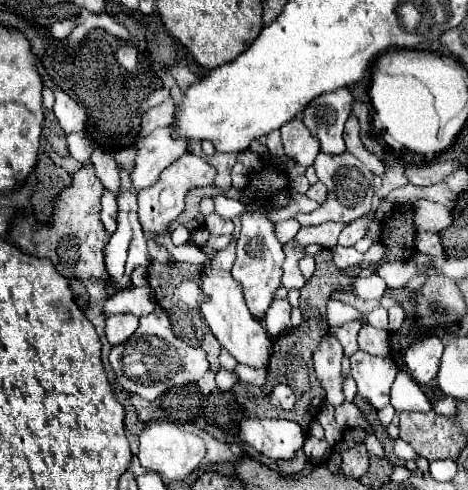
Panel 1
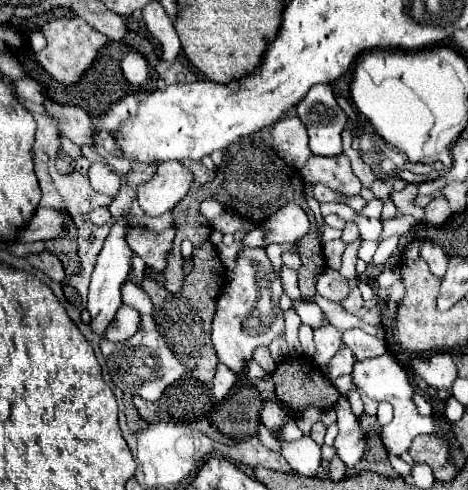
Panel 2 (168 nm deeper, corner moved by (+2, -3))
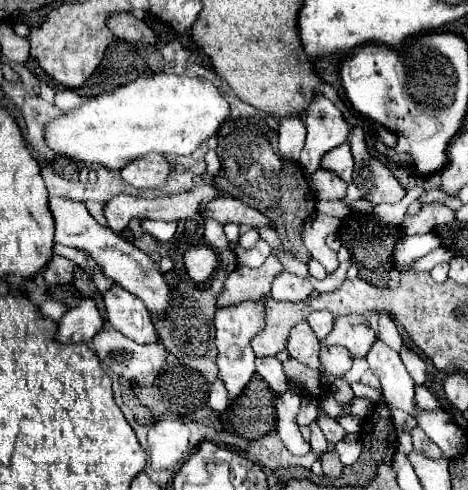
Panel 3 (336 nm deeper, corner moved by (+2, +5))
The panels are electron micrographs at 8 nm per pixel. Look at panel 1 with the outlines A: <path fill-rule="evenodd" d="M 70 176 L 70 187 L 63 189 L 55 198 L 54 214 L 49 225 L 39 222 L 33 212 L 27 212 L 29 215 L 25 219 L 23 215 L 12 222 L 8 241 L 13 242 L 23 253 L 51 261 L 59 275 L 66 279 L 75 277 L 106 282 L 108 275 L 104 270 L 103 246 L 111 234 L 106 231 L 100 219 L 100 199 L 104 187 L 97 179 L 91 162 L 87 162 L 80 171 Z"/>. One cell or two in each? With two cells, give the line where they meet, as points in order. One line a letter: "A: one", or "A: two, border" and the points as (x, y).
A: one

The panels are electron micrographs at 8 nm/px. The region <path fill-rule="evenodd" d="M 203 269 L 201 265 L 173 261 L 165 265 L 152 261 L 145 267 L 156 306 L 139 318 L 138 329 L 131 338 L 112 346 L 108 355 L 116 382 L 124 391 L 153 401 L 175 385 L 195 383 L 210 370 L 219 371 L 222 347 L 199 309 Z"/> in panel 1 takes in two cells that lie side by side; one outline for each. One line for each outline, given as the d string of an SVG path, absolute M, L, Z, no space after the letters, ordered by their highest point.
M152 261L151 264L145 267L148 286L154 293L156 306L164 309L169 317L173 333L191 347L202 349L209 360L209 367L213 373L217 373L220 369L220 352L222 347L213 336L211 328L208 328L208 323L204 321L201 315L199 304L203 299L201 275L204 267L193 263L173 262L163 264Z
M158 306L139 318L138 329L131 338L112 346L108 361L115 371L118 386L149 401L157 399L175 385L195 383L210 371L205 352L175 337L167 313Z

